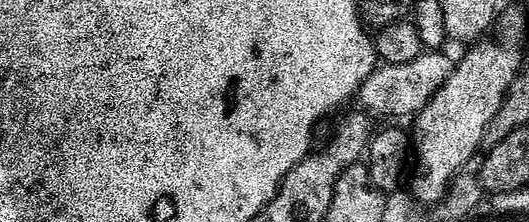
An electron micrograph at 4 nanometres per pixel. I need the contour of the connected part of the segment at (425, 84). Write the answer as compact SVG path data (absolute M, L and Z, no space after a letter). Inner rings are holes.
M446 39L440 49L426 49L410 62L388 64L382 63L371 72L369 78L359 87L357 98L364 109L393 116L418 115L427 105L435 92L455 72L456 66L464 57L467 46L457 39Z

